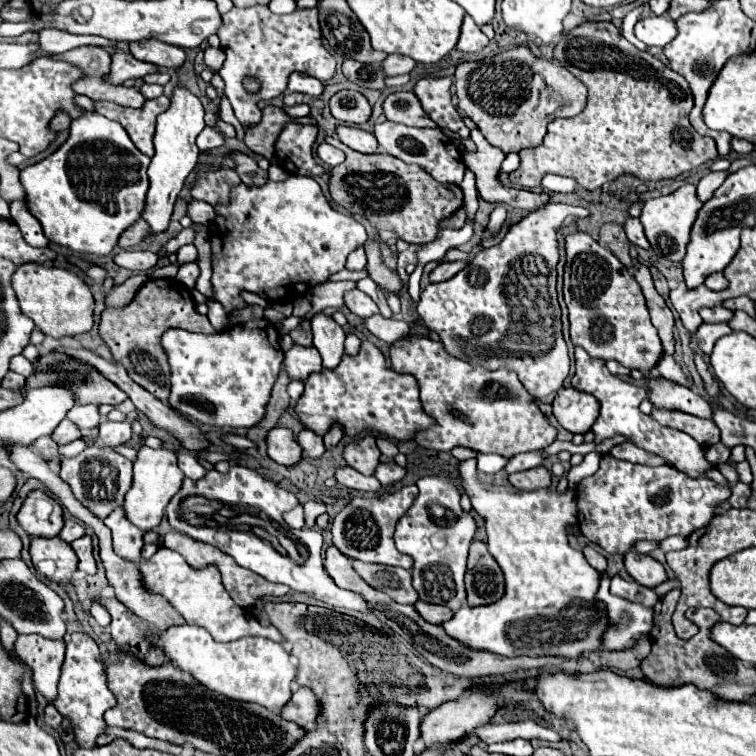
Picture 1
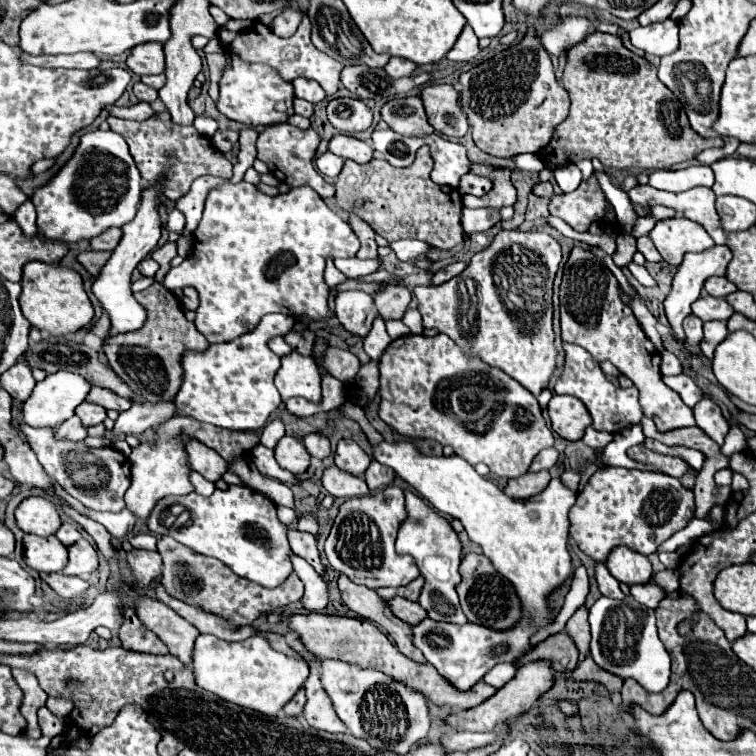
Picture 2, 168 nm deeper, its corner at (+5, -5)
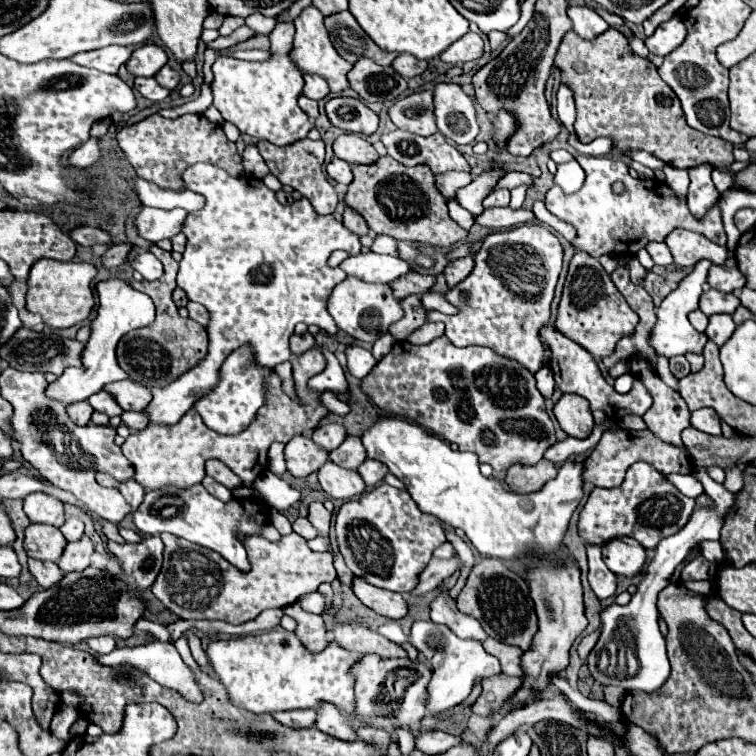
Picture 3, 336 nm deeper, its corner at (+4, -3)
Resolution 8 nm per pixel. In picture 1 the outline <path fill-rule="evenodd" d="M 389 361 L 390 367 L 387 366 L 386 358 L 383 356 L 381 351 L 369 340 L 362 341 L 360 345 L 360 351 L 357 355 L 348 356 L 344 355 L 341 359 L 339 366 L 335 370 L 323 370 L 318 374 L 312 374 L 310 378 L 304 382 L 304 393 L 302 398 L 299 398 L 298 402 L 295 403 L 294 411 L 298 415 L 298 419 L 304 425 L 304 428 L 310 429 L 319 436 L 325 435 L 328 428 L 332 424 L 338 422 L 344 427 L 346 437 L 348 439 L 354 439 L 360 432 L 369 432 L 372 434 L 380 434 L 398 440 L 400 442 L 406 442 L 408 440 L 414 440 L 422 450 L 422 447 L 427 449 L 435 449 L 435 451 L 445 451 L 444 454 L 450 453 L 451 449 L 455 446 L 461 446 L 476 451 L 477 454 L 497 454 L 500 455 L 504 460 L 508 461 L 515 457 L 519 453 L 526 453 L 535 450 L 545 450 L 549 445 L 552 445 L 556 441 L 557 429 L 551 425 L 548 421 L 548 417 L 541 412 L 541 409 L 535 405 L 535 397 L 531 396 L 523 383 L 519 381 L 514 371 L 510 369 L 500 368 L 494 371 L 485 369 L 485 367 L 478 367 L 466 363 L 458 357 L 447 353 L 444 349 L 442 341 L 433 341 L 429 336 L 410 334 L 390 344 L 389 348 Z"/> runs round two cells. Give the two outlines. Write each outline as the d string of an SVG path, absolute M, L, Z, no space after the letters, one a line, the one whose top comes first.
M418 334L390 344L389 361L395 373L415 377L423 411L434 420L430 427L415 432L414 441L421 450L427 447L448 454L460 445L477 454L493 453L508 461L519 453L545 450L556 441L557 429L510 369L491 371L470 365L447 353L442 341Z
M369 340L362 341L357 355L344 355L335 370L312 374L304 382L304 393L295 403L294 411L304 428L317 435L325 435L328 428L338 422L348 439L368 431L406 442L414 440L416 431L434 423L423 411L415 377L392 371L385 356Z

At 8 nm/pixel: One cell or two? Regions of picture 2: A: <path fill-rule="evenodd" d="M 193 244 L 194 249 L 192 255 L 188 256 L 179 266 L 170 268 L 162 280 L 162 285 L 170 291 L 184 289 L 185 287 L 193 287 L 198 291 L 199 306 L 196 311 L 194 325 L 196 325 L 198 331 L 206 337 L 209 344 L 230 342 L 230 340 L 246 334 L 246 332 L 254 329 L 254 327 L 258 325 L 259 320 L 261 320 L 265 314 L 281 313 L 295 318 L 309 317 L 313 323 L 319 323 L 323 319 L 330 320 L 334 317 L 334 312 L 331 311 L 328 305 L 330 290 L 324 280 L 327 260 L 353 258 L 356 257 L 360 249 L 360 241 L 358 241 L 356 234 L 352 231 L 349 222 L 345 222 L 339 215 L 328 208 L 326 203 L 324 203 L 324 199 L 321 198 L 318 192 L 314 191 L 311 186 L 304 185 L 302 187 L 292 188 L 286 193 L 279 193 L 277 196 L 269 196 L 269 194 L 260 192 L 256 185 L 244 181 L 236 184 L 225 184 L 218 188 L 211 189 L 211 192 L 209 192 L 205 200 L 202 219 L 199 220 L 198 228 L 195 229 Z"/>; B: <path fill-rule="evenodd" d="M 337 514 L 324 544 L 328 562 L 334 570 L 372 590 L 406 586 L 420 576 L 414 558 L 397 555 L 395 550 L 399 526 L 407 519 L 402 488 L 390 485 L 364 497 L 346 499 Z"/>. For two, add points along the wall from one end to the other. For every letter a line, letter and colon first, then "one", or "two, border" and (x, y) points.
A: one
B: one

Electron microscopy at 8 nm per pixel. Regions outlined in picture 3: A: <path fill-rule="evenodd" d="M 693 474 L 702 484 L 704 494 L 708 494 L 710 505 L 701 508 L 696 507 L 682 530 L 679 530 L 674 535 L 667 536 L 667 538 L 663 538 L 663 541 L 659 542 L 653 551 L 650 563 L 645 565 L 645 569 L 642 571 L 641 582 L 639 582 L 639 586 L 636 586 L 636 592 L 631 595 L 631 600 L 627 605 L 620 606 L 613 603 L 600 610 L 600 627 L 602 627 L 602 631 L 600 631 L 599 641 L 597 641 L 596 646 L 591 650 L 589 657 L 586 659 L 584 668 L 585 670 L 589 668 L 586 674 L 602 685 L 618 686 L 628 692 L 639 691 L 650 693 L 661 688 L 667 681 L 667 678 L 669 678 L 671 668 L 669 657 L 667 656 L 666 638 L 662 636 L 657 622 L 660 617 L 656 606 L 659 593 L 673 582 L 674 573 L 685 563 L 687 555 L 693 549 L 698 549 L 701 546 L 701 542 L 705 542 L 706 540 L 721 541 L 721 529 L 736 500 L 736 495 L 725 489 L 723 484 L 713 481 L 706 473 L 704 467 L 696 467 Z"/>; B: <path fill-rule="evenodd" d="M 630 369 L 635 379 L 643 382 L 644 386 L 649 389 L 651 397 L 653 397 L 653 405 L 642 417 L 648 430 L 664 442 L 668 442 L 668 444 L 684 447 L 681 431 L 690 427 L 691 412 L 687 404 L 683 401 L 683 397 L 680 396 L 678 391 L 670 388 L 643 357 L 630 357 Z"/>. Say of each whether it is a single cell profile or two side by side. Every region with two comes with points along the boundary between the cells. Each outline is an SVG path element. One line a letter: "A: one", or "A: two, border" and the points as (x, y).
A: one
B: one

